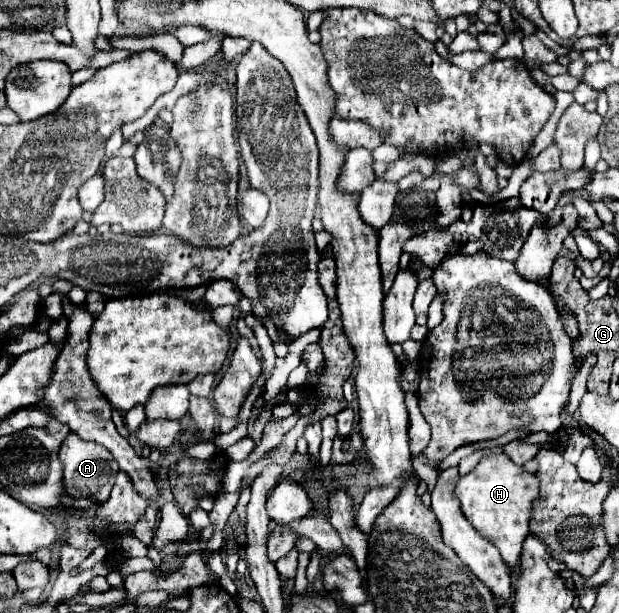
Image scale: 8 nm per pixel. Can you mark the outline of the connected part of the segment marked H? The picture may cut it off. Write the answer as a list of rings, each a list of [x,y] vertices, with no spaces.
[[[490,453],[480,459],[480,463],[456,483],[456,497],[460,509],[470,525],[498,547],[502,561],[508,565],[518,565],[522,553],[522,541],[530,533],[530,501],[538,497],[536,475],[526,473],[520,465],[512,463],[504,453]]]

